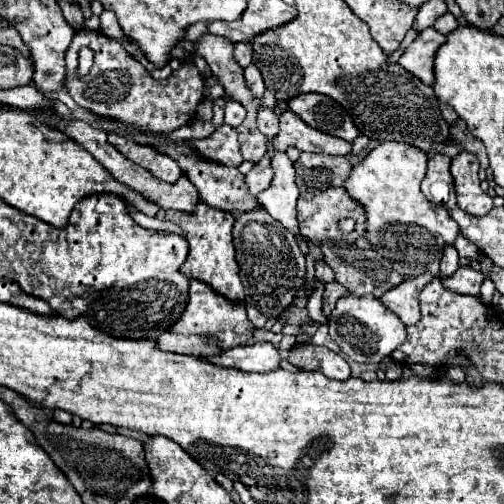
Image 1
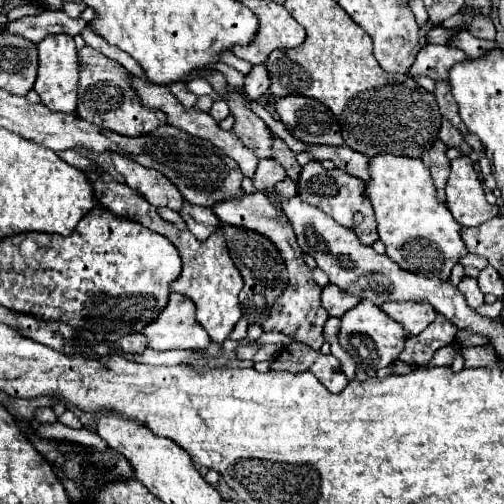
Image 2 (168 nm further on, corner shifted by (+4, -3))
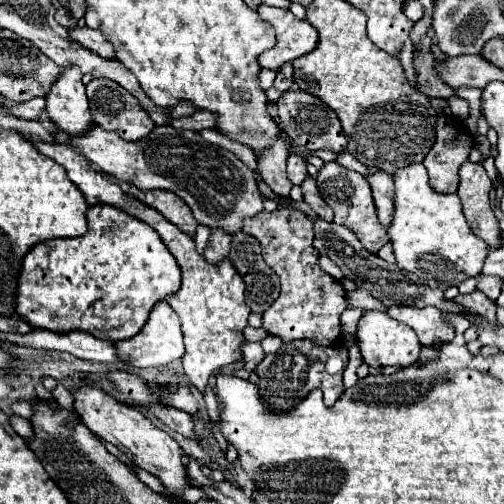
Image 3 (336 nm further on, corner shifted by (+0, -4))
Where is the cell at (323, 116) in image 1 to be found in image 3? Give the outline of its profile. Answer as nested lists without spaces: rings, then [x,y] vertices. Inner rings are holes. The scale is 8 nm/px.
[[[287,90],[277,100],[277,110],[279,110],[279,124],[283,124],[283,130],[291,138],[293,144],[303,146],[311,152],[315,152],[315,150],[345,152],[347,136],[341,128],[341,122],[337,118],[337,114],[317,96],[303,92],[303,90]]]

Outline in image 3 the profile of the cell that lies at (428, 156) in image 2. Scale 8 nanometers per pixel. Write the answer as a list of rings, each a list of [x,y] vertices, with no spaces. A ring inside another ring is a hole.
[[[445,116],[437,120],[437,140],[423,160],[433,190],[441,194],[457,190],[459,166],[469,158],[473,144],[473,136],[465,128],[447,122]]]

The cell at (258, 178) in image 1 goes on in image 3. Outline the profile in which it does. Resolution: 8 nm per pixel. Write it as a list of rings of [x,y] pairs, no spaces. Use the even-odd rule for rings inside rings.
[[[289,154],[289,164],[287,164],[287,176],[293,184],[303,184],[305,176],[307,176],[307,162],[303,156],[297,154]]]

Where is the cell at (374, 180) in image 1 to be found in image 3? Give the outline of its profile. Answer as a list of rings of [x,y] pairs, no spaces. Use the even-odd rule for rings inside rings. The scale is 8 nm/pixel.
[[[423,164],[407,166],[395,174],[395,216],[387,230],[393,242],[397,266],[417,274],[427,286],[457,286],[465,278],[475,278],[483,270],[489,254],[485,240],[475,236],[463,216],[457,194],[437,194],[429,188],[429,176]]]

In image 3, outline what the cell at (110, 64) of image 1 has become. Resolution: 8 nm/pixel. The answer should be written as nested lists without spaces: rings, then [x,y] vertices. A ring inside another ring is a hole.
[[[95,78],[95,80],[91,80],[87,84],[87,98],[89,98],[89,106],[91,106],[93,120],[101,128],[121,134],[121,138],[125,138],[125,140],[135,142],[135,140],[143,138],[143,136],[147,136],[155,128],[153,120],[141,108],[139,100],[133,94],[129,94],[123,86],[119,86],[117,82],[113,82],[113,80],[107,80],[107,78]]]

